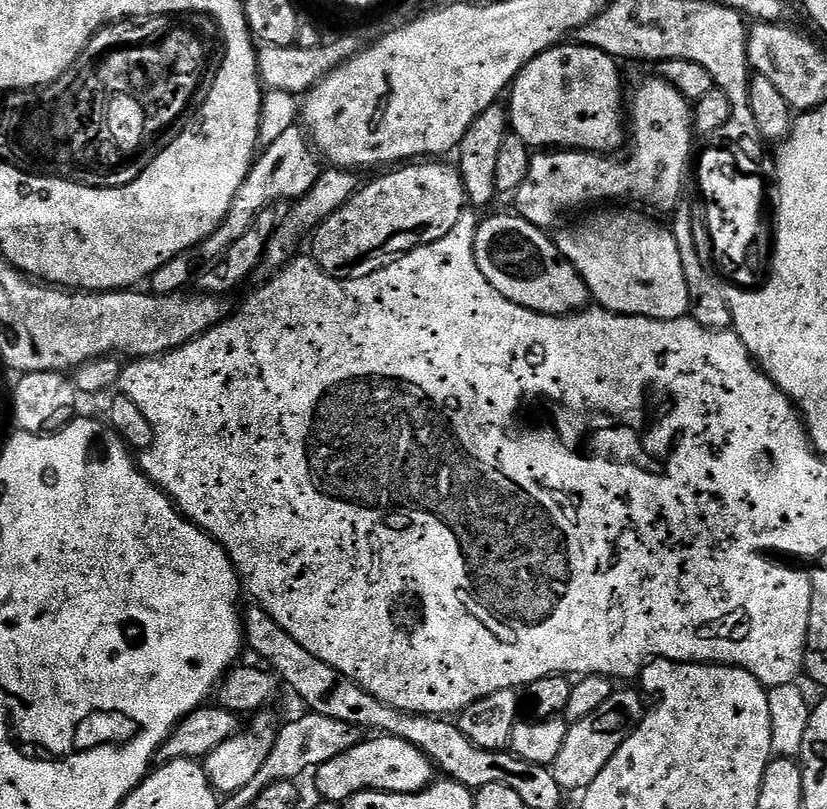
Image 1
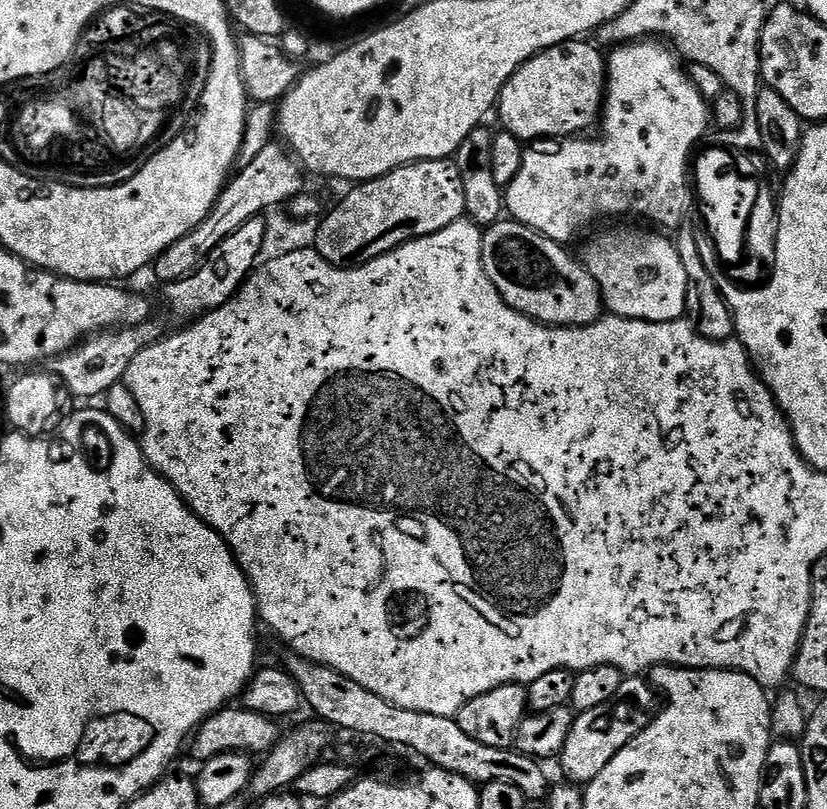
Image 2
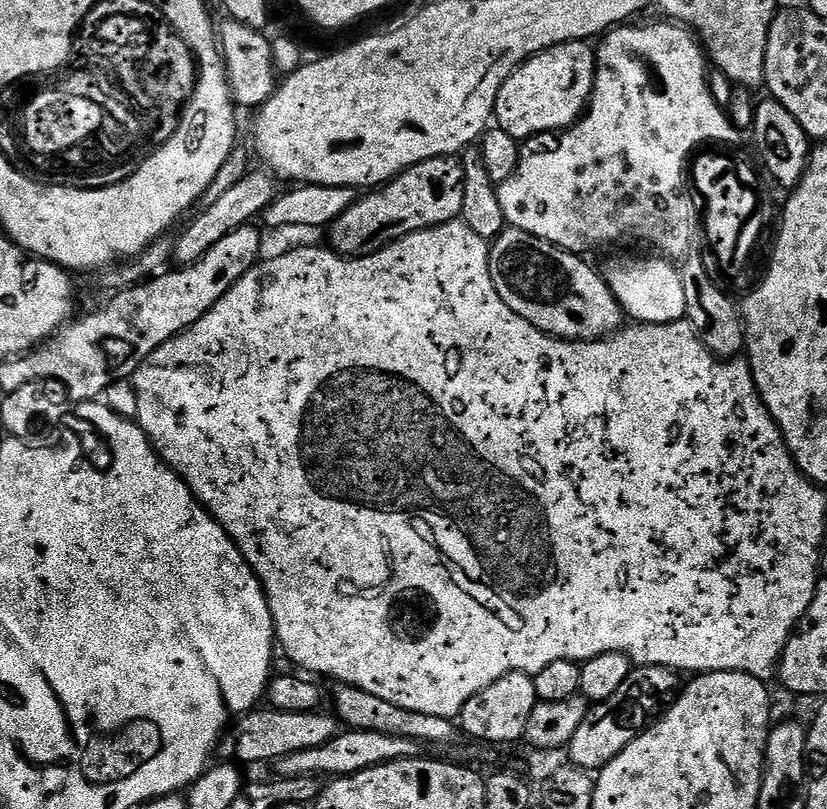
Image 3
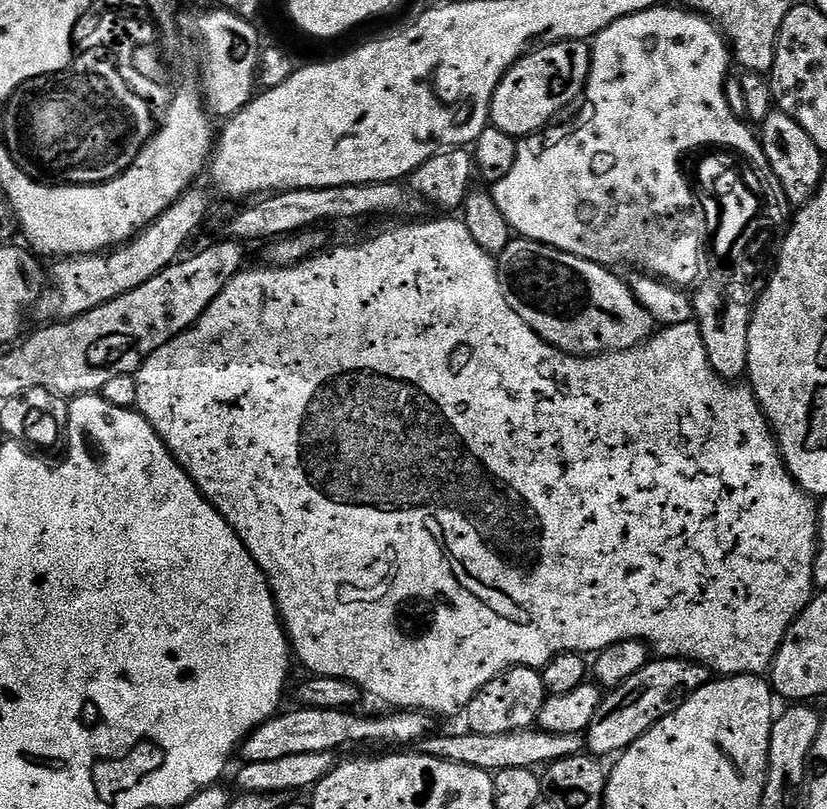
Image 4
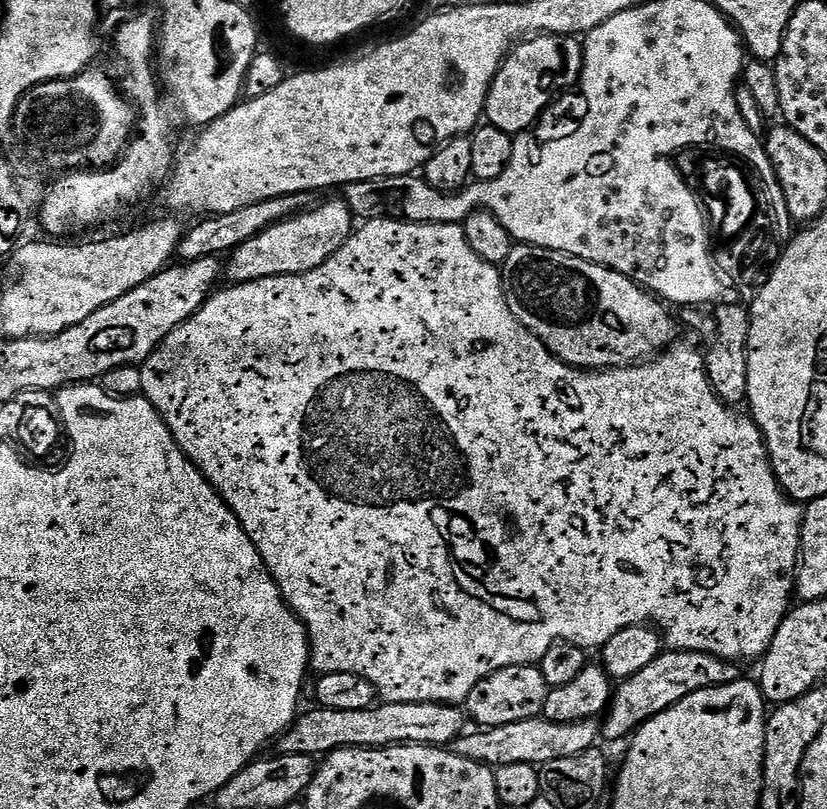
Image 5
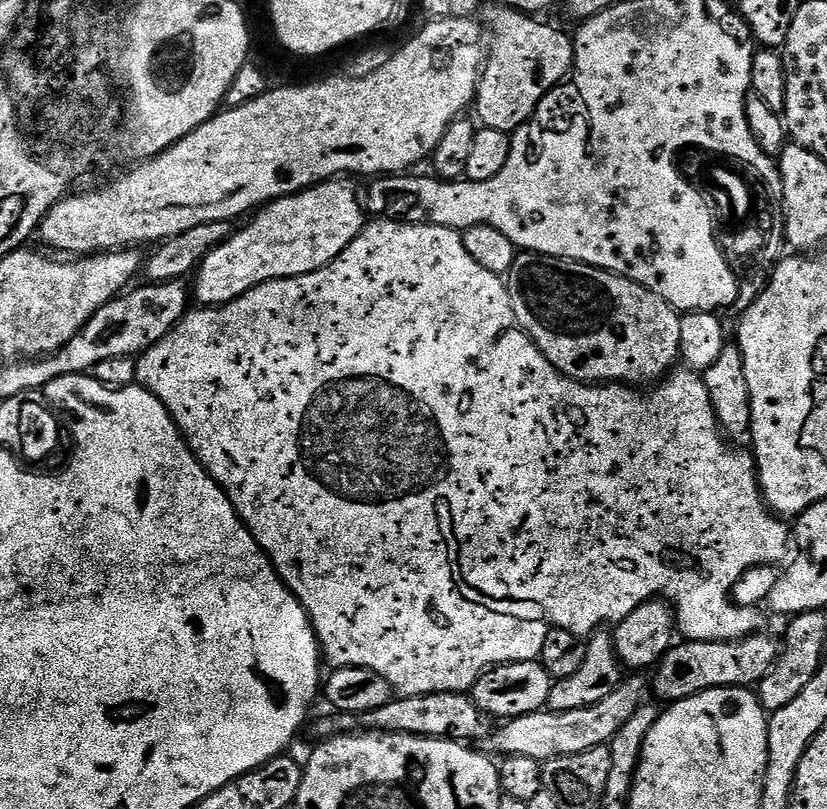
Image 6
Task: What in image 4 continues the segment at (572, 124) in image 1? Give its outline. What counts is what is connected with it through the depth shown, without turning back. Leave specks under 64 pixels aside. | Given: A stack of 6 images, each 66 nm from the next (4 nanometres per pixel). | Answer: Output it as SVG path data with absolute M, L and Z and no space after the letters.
M559 40L556 44L537 46L532 51L520 57L502 78L502 82L494 90L492 99L491 127L506 130L506 134L517 138L528 138L547 128L557 118L556 112L563 110L567 104L579 101L585 95L588 82L588 71L592 65L592 49L583 40Z

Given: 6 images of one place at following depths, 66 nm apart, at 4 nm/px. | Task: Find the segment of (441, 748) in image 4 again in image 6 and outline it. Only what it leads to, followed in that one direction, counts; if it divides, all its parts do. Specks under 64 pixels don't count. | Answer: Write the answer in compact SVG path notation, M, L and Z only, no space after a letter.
M632 674L625 679L602 702L594 702L594 706L582 706L582 710L566 712L535 712L522 714L522 718L505 720L497 730L489 731L483 737L483 749L496 756L530 757L540 763L547 763L558 757L568 757L570 754L585 753L586 750L602 748L611 745L612 739L632 720L632 715L640 708L640 703L650 694L649 677L644 674Z

